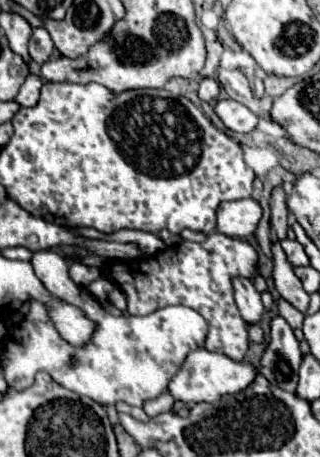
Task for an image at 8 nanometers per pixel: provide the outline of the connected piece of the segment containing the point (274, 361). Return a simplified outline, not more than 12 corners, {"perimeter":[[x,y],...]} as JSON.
{"perimeter":[[283,316],[271,320],[271,338],[259,372],[295,392],[301,348]]}

